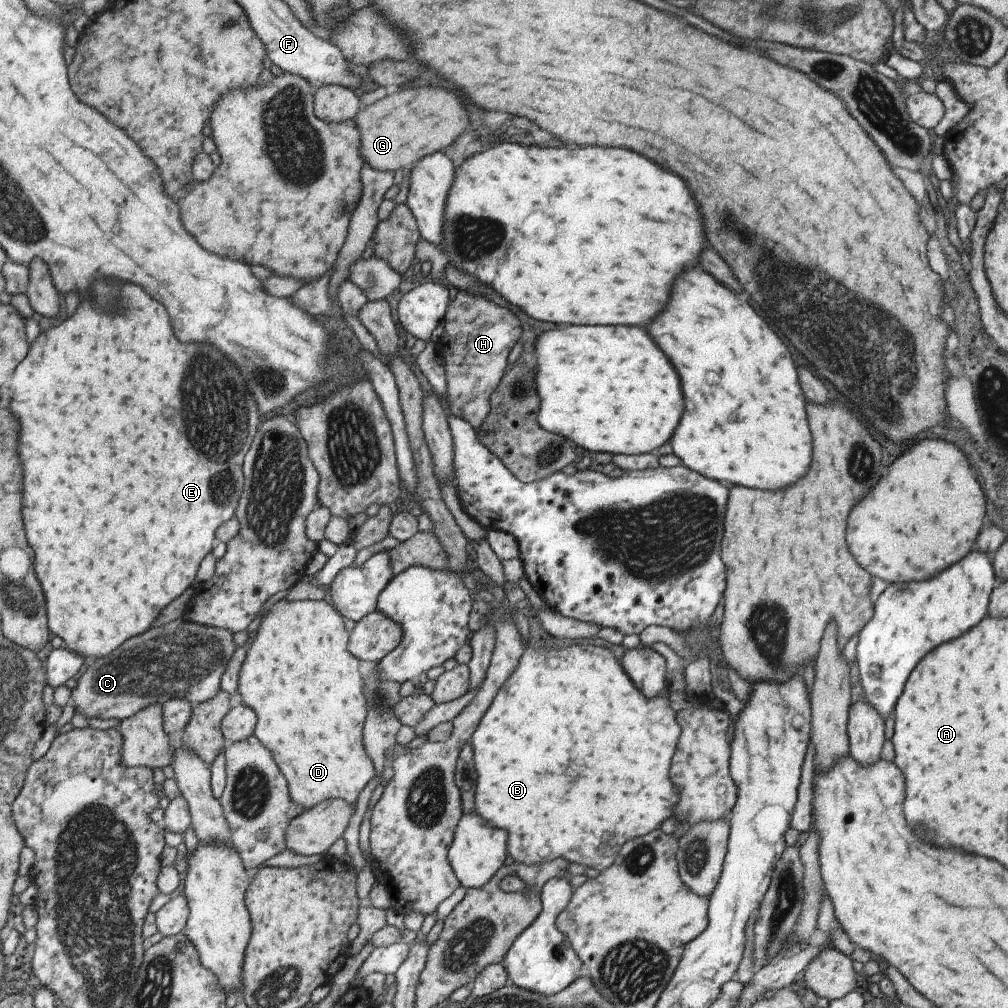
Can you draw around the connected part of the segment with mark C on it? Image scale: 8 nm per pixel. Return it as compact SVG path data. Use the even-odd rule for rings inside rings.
M184 616L155 628L145 630L139 636L124 640L117 648L102 657L87 657L85 665L78 669L76 686L70 690L68 703L72 703L74 713L89 717L123 720L144 706L153 703L163 704L172 698L184 698L191 705L209 700L219 690L219 679L236 648L230 632L204 627L185 620Z

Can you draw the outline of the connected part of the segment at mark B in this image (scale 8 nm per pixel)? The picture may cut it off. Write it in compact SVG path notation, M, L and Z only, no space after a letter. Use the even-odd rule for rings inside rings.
M569 644L563 648L543 650L541 648L534 652L533 649L527 649L522 652L516 667L497 689L471 733L469 741L476 772L474 812L492 827L506 830L506 852L515 862L532 865L561 856L568 863L575 862L601 872L611 866L623 843L659 829L661 822L672 816L680 790L671 782L669 762L680 735L680 726L675 720L676 712L671 709L667 694L643 698L609 649L591 644Z

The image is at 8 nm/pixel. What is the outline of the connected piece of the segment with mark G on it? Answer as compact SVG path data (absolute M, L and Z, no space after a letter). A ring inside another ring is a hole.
M408 88L393 96L385 96L381 100L359 109L353 118L360 136L360 155L363 162L380 171L404 170L410 168L424 156L443 152L467 128L467 110L461 100L443 88Z

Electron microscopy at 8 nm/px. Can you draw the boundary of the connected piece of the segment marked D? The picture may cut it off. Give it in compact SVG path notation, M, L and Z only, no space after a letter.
M279 599L260 619L259 626L253 633L253 640L248 642L245 657L239 668L236 692L239 693L241 703L248 706L256 714L253 736L269 752L271 758L276 762L279 772L286 778L290 799L300 804L304 810L330 798L342 798L353 805L359 791L374 776L373 763L363 752L363 746L361 746L361 726L363 726L366 715L366 706L362 693L363 682L361 681L361 674L359 674L359 659L347 650L347 643L348 632L343 627L342 616L327 602L309 599L302 601Z

